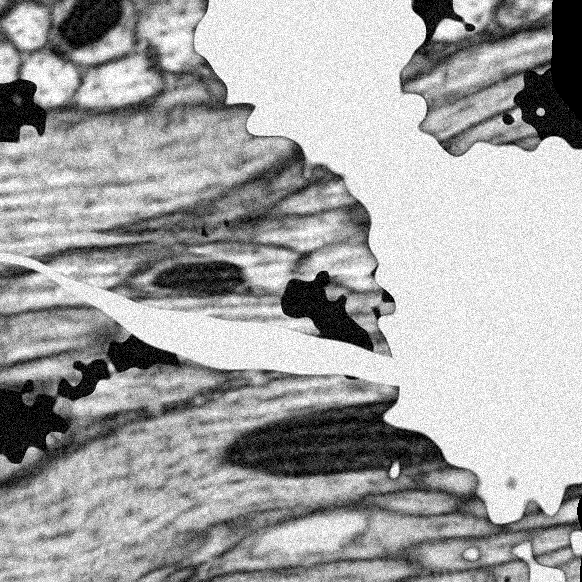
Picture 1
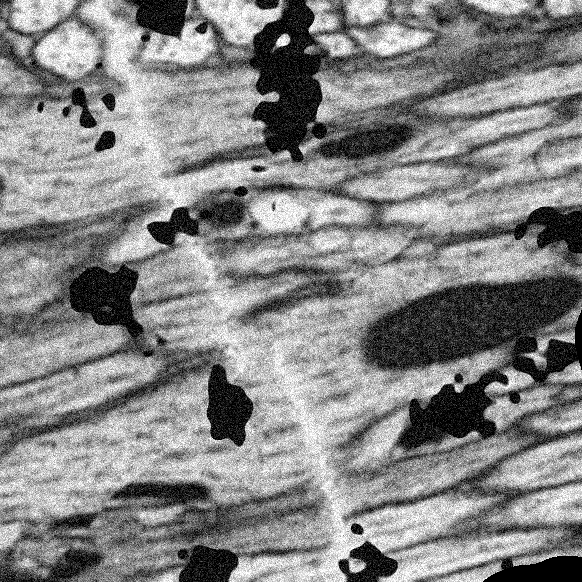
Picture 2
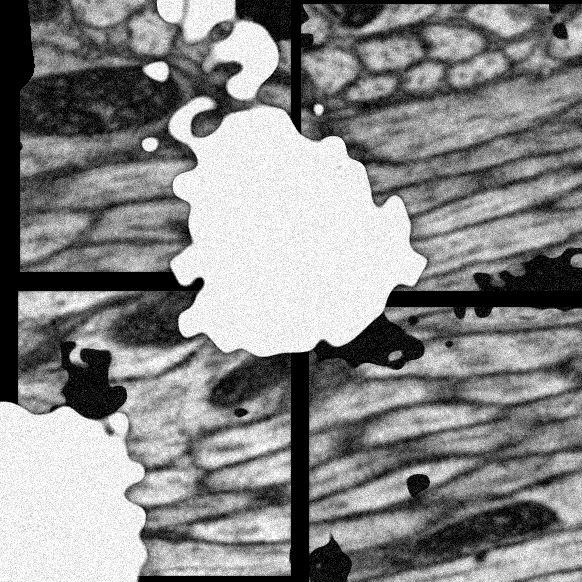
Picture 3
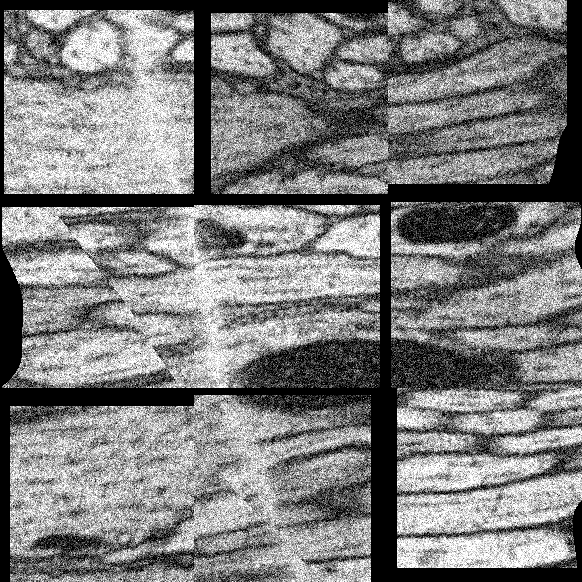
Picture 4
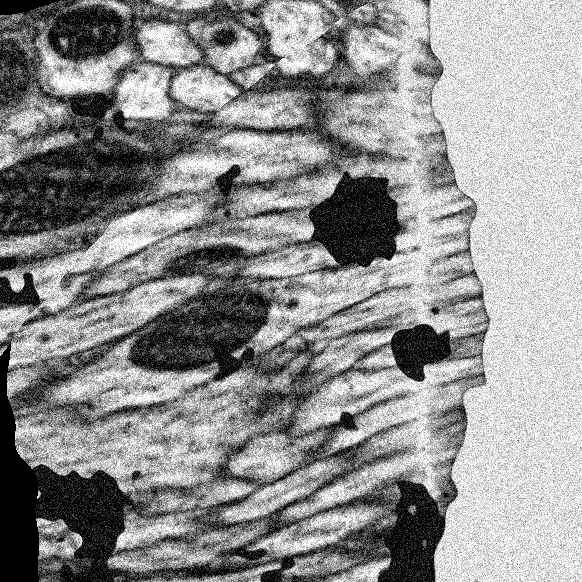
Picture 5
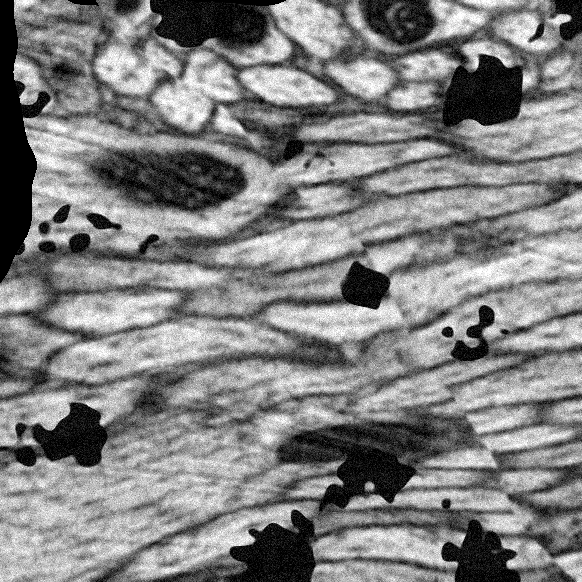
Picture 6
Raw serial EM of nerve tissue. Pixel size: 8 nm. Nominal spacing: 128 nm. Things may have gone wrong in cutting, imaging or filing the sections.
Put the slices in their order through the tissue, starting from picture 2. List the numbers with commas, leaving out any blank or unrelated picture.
2, 1, 4, 6, 3, 5

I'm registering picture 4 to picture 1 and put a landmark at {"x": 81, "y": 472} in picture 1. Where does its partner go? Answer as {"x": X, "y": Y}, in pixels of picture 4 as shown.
{"x": 133, "y": 421}

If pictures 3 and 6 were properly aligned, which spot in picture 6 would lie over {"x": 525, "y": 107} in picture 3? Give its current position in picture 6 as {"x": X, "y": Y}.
{"x": 552, "y": 133}

